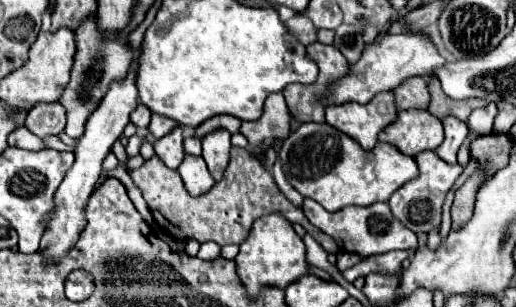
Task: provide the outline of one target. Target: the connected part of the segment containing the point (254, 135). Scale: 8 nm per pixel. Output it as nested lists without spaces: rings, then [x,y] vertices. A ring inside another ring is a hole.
[[[277,93],[277,95],[267,97],[261,119],[257,119],[253,123],[243,123],[241,133],[249,139],[251,153],[255,153],[257,159],[261,159],[265,163],[265,155],[259,153],[261,143],[265,141],[265,137],[286,139],[287,135],[291,133],[291,123],[293,123],[293,119],[289,115],[283,93]]]

